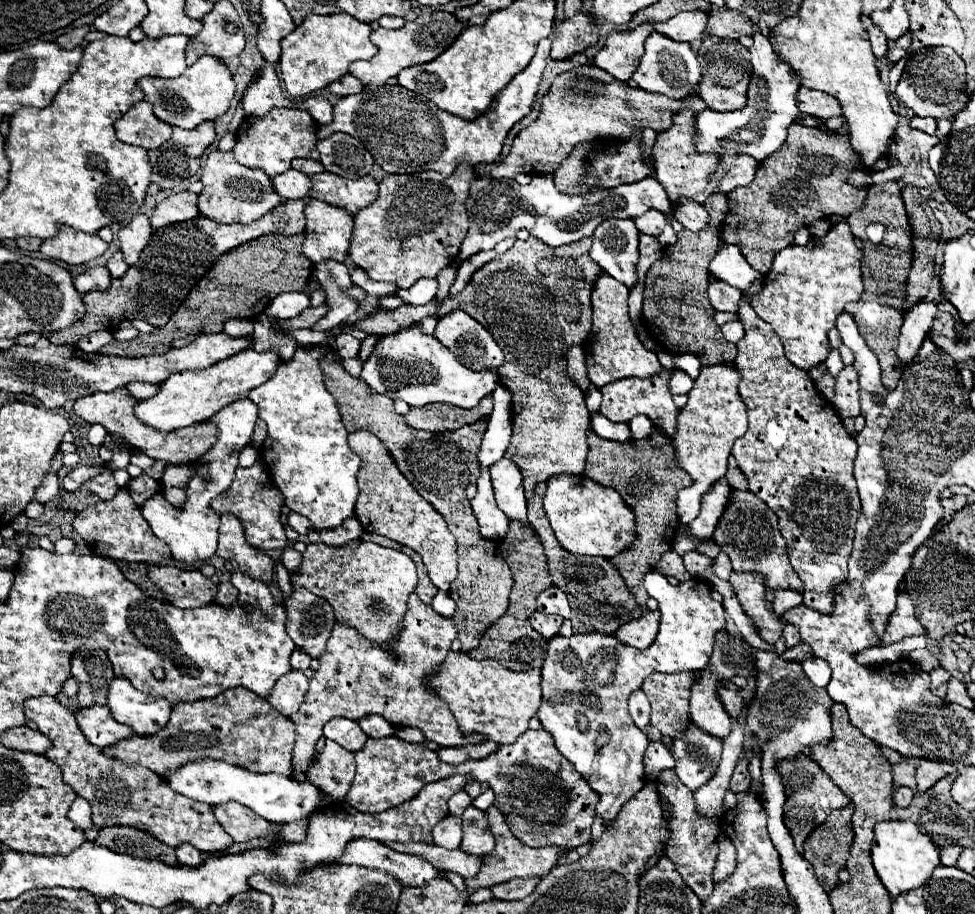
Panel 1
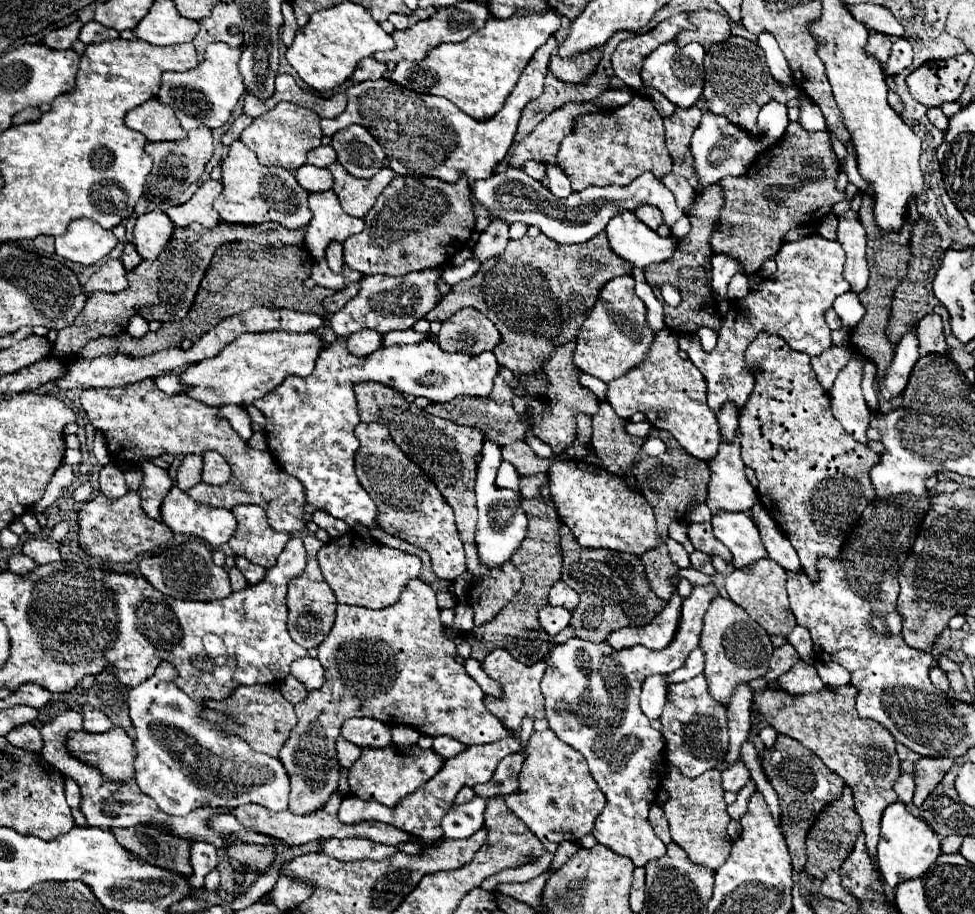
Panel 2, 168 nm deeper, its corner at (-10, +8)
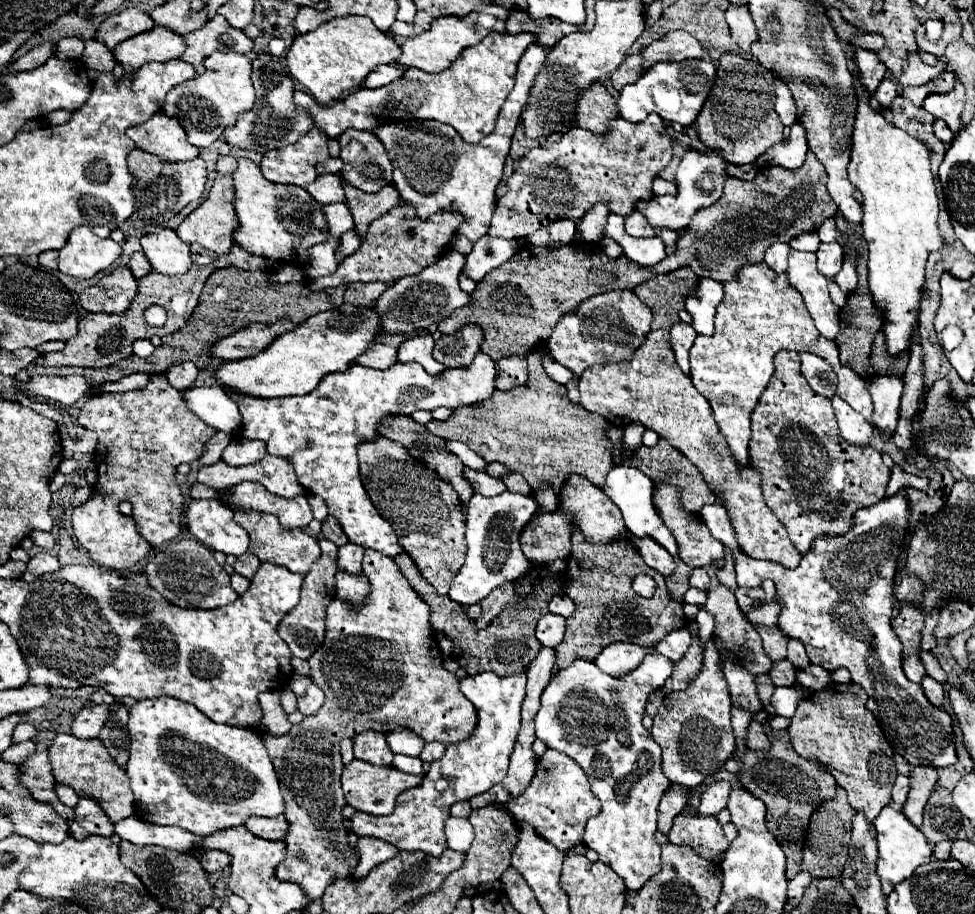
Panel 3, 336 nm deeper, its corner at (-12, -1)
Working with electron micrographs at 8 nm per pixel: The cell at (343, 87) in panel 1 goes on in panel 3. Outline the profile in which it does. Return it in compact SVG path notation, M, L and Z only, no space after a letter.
M382 64L382 66L376 66L368 76L366 80L362 82L364 88L380 88L380 86L386 86L394 80L398 80L404 72L396 66L396 64Z

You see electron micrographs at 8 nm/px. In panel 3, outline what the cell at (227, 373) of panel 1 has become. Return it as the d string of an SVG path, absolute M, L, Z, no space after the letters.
M342 304L336 310L320 312L308 318L304 324L290 332L280 334L270 346L250 358L224 362L214 378L224 390L240 392L256 398L282 398L282 396L304 396L312 392L324 374L342 372L354 364L374 338L380 334L380 316L372 308L356 308Z

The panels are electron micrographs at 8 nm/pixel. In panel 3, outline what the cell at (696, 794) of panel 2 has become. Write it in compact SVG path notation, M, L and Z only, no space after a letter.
M702 782L700 786L688 790L688 802L684 810L674 818L668 838L672 844L690 846L702 858L710 860L712 864L720 864L720 858L726 854L730 842L726 840L722 824L716 820L716 816L702 816L698 812L700 798L708 786L708 782Z

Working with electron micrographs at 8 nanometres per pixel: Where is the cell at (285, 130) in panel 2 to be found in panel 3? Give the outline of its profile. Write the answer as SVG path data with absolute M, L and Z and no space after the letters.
M310 128L304 136L300 136L298 142L264 152L260 170L262 176L270 182L306 188L318 176L314 166L328 158L328 136L320 128Z

